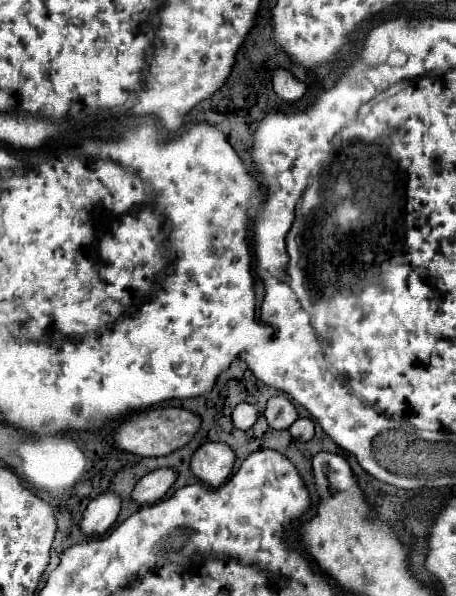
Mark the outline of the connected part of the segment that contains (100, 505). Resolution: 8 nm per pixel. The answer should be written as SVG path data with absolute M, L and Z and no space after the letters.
M113 492L99 494L95 500L91 500L87 504L87 508L83 512L83 520L79 524L81 532L87 538L103 536L117 520L119 508L121 508L121 500Z

